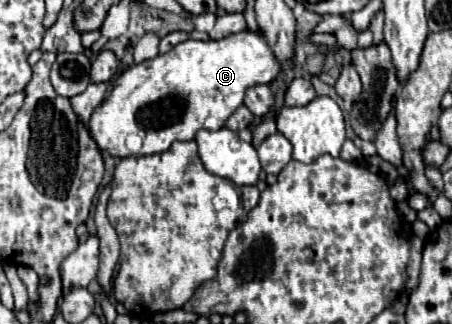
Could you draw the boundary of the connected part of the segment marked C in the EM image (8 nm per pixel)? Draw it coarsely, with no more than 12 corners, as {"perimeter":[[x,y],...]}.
{"perimeter":[[260,32],[126,68],[88,122],[114,158],[222,128],[282,66]]}

